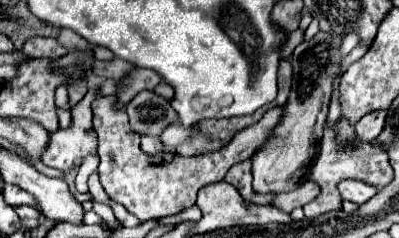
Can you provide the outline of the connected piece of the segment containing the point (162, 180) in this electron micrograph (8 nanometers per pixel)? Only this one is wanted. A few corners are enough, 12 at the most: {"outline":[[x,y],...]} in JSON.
{"outline":[[117,95],[91,105],[105,193],[175,215],[271,137],[285,107],[197,157],[145,155]]}

